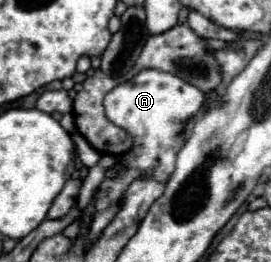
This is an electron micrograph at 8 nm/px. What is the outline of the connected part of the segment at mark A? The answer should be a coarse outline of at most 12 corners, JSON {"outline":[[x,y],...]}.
{"outline":[[158,69],[118,85],[106,117],[134,137],[94,201],[88,243],[114,219],[130,181],[166,181],[184,121],[206,97]]}

